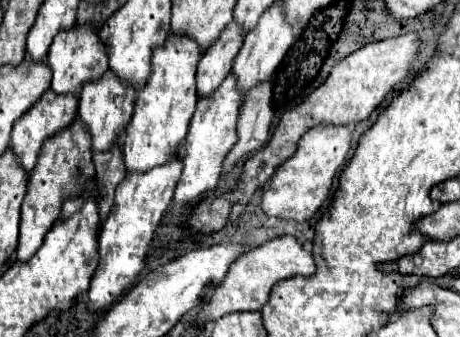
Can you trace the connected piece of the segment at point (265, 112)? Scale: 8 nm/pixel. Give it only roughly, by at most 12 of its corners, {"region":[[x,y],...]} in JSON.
{"region":[[272,84],[246,92],[238,142],[224,170],[268,142]]}

